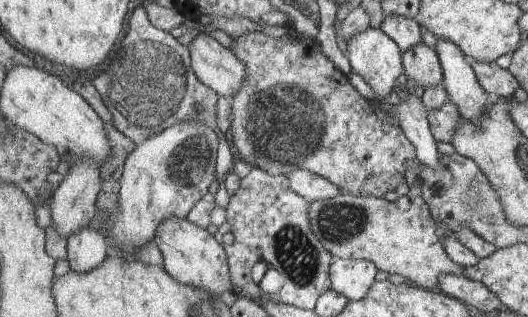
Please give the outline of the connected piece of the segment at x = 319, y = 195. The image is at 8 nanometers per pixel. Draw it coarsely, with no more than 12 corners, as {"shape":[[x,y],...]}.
{"shape":[[295,168],[292,189],[311,203],[334,199],[335,183],[310,170]]}

